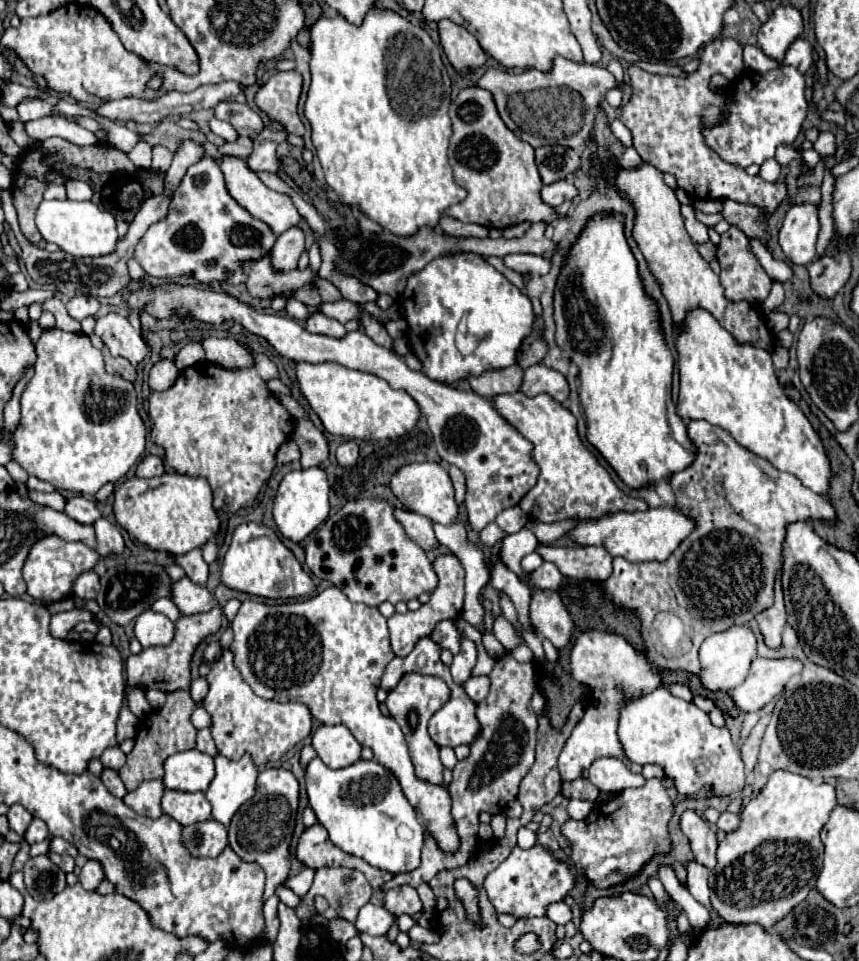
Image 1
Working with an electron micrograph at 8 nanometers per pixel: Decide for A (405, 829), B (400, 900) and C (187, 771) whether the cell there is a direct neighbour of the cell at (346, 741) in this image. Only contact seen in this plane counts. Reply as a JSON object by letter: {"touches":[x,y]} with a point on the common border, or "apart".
{"A":{"touches":[334,768]},"B":"apart","C":"apart"}

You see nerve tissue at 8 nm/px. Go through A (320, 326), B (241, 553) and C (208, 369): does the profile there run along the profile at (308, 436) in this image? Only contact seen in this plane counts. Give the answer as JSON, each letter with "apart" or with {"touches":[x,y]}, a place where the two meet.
{"A":"apart","B":"apart","C":{"touches":[293,428]}}

